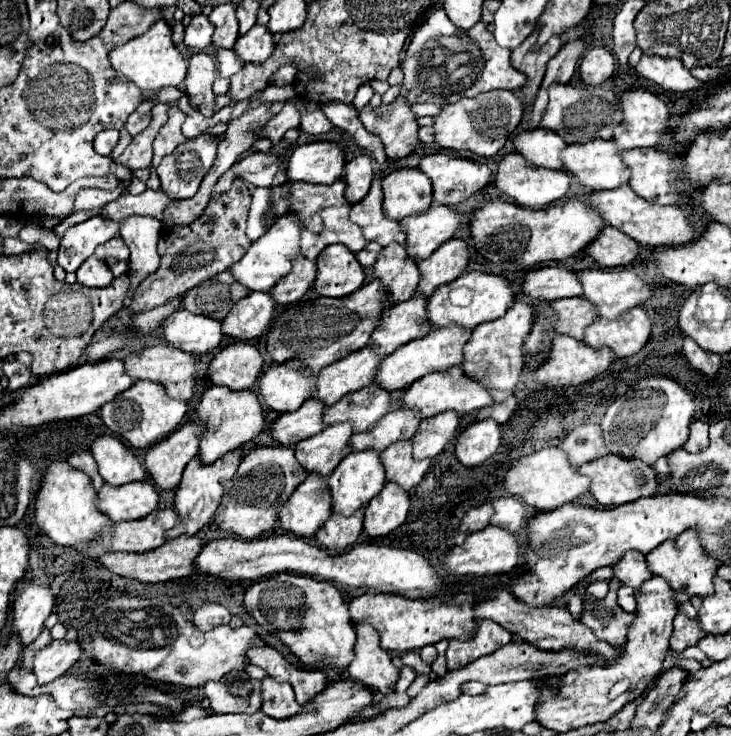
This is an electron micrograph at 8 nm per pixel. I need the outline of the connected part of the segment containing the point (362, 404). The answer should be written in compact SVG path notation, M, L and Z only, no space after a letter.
M376 384L362 388L358 392L350 392L346 398L326 408L326 426L350 422L354 434L366 432L372 428L386 412L390 412L396 404L392 392L378 388Z

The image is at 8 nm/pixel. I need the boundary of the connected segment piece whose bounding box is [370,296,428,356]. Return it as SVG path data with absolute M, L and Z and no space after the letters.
M414 296L394 308L382 312L382 324L374 328L370 344L376 344L380 356L392 354L396 348L408 344L414 338L422 338L428 332L426 324L418 324L426 316L426 298Z

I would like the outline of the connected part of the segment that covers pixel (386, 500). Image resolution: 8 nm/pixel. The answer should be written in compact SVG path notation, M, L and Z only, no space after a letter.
M388 482L374 500L368 502L364 512L364 532L370 538L388 536L392 530L396 530L408 514L410 508L410 496L398 484Z

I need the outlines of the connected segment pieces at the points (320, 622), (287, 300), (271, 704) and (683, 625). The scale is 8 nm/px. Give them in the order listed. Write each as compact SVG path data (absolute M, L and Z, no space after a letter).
M274 574L244 592L244 606L266 632L282 640L306 666L326 666L340 674L354 658L356 632L348 616L348 604L330 582L300 574Z
M296 256L290 276L282 276L282 280L278 280L278 284L270 290L270 296L274 296L276 304L292 304L304 296L304 292L312 286L314 278L316 264L302 256Z
M274 678L262 680L262 696L264 696L262 712L276 720L286 720L290 716L296 716L300 710L290 684L280 684Z
M678 612L678 616L674 618L674 632L670 638L670 650L684 652L686 648L694 646L702 636L704 636L704 632L698 628L696 618L690 620L686 614Z

